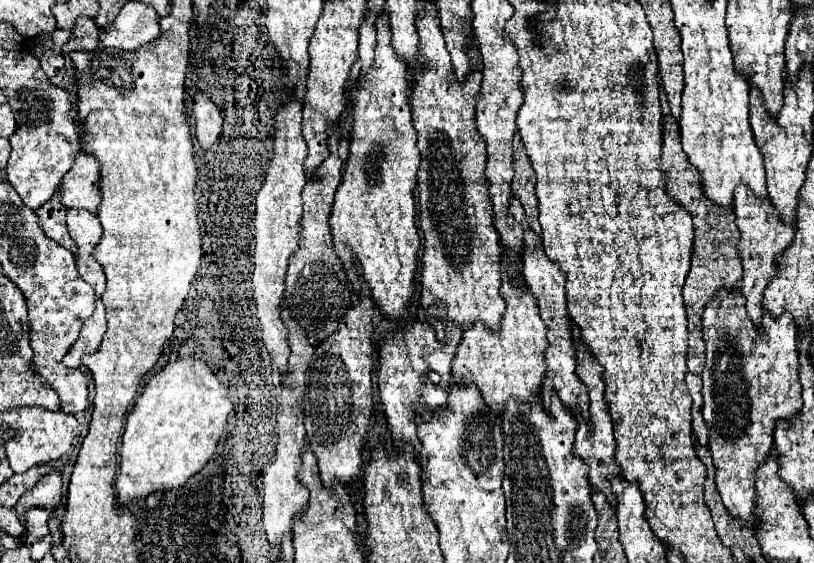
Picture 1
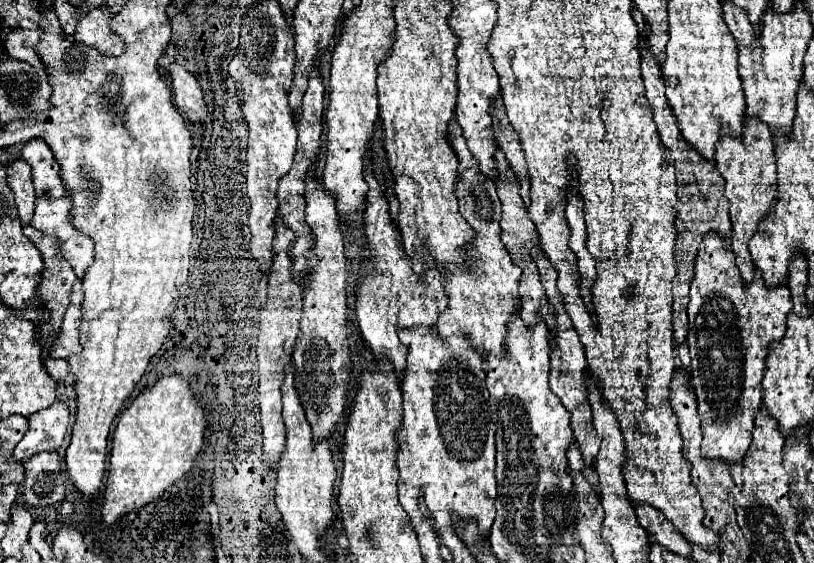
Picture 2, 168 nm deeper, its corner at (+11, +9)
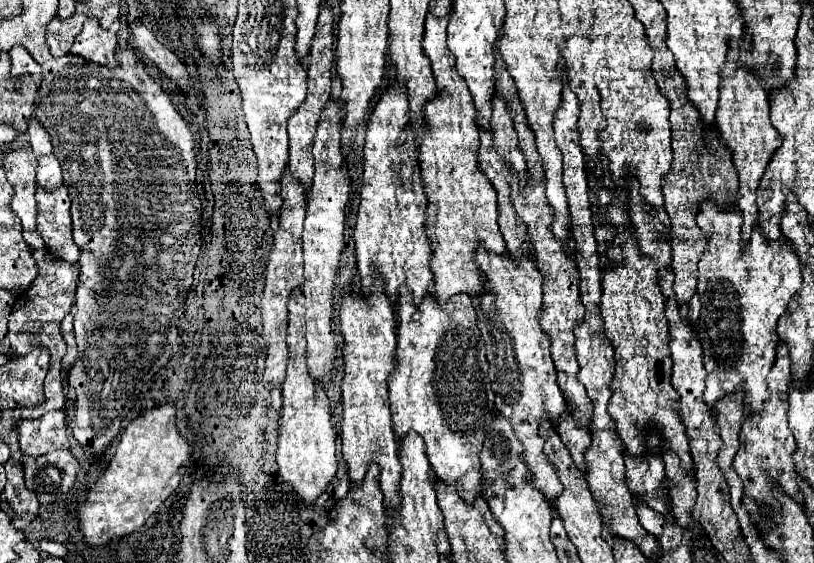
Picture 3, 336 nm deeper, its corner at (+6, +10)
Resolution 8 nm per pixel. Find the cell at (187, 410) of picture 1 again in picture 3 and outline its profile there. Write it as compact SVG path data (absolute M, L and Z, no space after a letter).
M160 404L134 418L116 448L106 472L90 488L86 502L78 510L80 530L92 546L106 544L112 536L126 536L138 530L146 518L178 488L190 464L194 444L190 444L176 426L176 404Z

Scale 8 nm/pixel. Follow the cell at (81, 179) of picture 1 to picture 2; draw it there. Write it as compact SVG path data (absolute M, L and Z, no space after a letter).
M33 139L23 147L23 159L31 165L31 177L35 185L35 195L45 199L67 197L67 191L59 177L59 163L55 161L51 149L41 139Z

